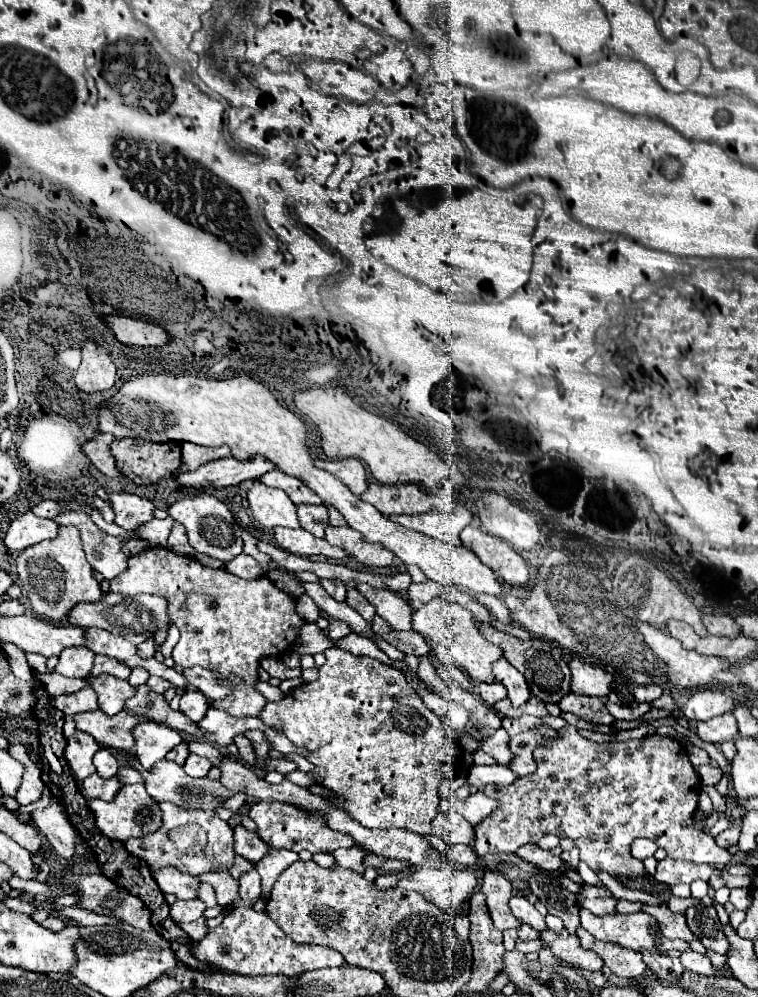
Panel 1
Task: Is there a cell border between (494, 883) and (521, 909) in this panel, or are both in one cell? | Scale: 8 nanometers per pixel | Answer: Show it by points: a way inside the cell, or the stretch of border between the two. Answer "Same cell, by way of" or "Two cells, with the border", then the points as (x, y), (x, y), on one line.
Two cells, with the border (515, 893), (514, 896), (508, 901), (508, 907), (510, 907), (511, 914), (514, 915), (516, 919), (519, 919), (523, 924)

